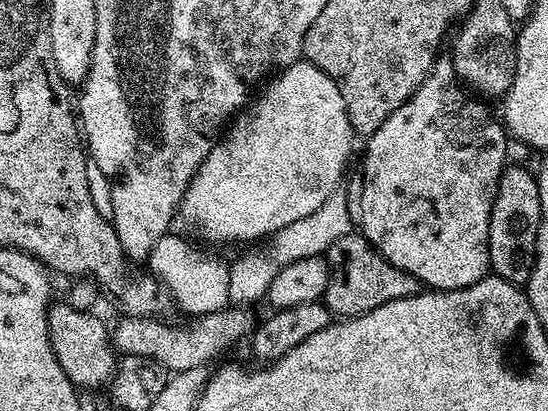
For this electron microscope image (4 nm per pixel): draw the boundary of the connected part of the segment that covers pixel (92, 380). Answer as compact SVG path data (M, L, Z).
M65 303L51 304L46 310L50 324L50 346L70 381L79 390L98 389L113 378L116 368L116 350L108 343L108 325L97 317L97 312L74 309Z

